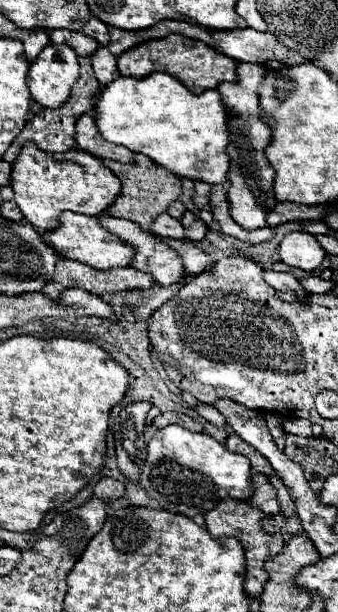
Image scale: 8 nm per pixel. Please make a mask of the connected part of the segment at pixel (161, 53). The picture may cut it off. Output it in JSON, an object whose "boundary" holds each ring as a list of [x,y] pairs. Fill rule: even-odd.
{"boundary":[[[169,34],[161,40],[143,42],[141,46],[135,46],[133,50],[121,54],[117,66],[123,76],[133,76],[133,78],[145,78],[153,72],[167,72],[179,78],[193,94],[201,94],[203,90],[217,88],[223,82],[237,82],[237,72],[235,72],[237,64],[233,58],[209,48],[205,42],[191,40],[181,34]]]}

